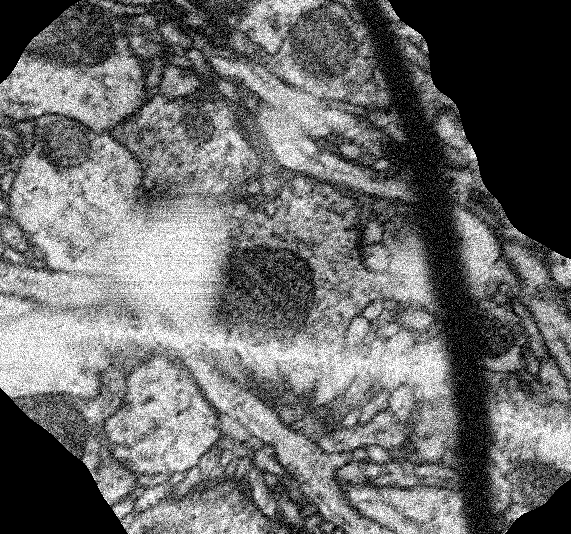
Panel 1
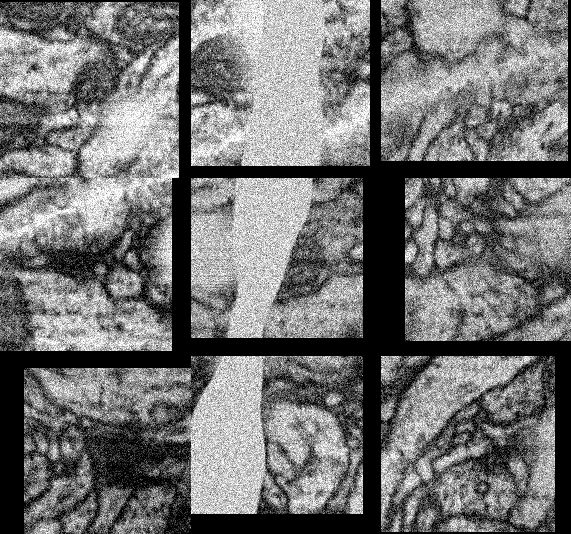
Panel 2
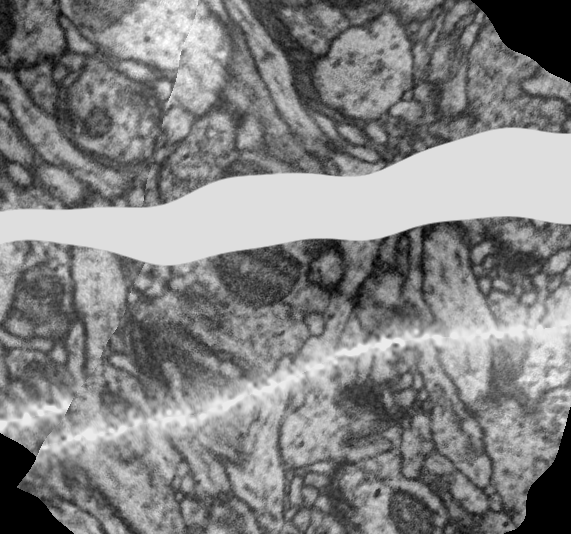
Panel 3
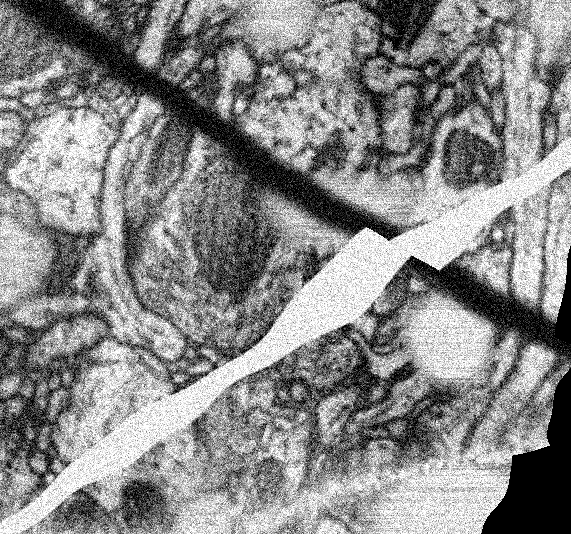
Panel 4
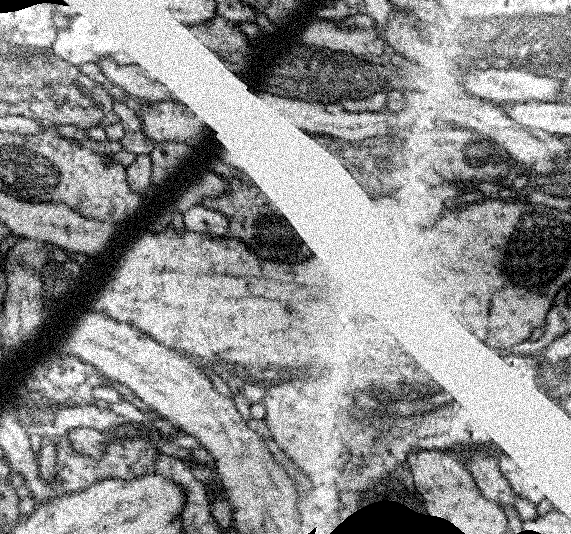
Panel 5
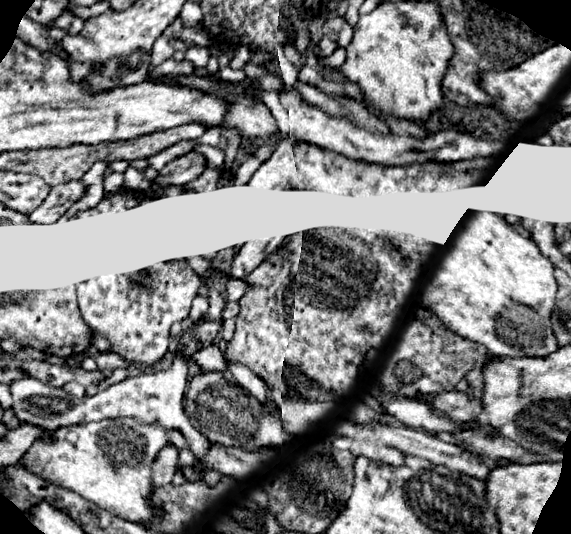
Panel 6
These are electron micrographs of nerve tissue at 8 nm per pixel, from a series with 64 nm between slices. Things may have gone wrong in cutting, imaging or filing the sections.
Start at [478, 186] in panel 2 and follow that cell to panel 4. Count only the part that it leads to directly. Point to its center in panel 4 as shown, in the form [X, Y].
[276, 147]

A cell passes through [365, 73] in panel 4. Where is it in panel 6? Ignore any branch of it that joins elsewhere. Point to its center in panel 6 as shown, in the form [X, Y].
[62, 195]

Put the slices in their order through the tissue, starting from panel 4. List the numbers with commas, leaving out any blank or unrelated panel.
4, 1, 6, 3, 2, 5

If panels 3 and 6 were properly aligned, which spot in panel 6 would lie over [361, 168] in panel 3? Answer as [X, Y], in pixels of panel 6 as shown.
[307, 109]

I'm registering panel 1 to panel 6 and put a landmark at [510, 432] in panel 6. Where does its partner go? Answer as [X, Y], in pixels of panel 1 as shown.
[118, 38]

